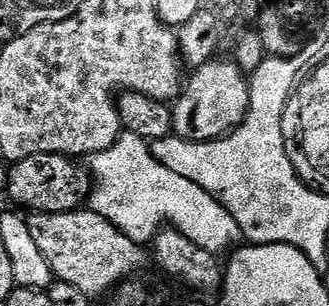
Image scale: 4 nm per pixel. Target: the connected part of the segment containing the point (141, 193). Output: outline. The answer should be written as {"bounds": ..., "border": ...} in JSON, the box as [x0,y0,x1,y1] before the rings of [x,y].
{"bounds":[90,133,241,255],"border":[[[121,133],[120,139],[106,148],[106,152],[91,155],[90,162],[93,181],[91,210],[117,226],[135,242],[151,243],[165,224],[182,232],[186,240],[194,240],[200,250],[214,255],[219,255],[220,250],[231,251],[241,241],[238,220],[226,212],[222,203],[214,200],[210,192],[194,184],[194,180],[186,180],[186,176],[170,172],[166,164],[158,164],[152,155],[150,143],[142,136]]]}

